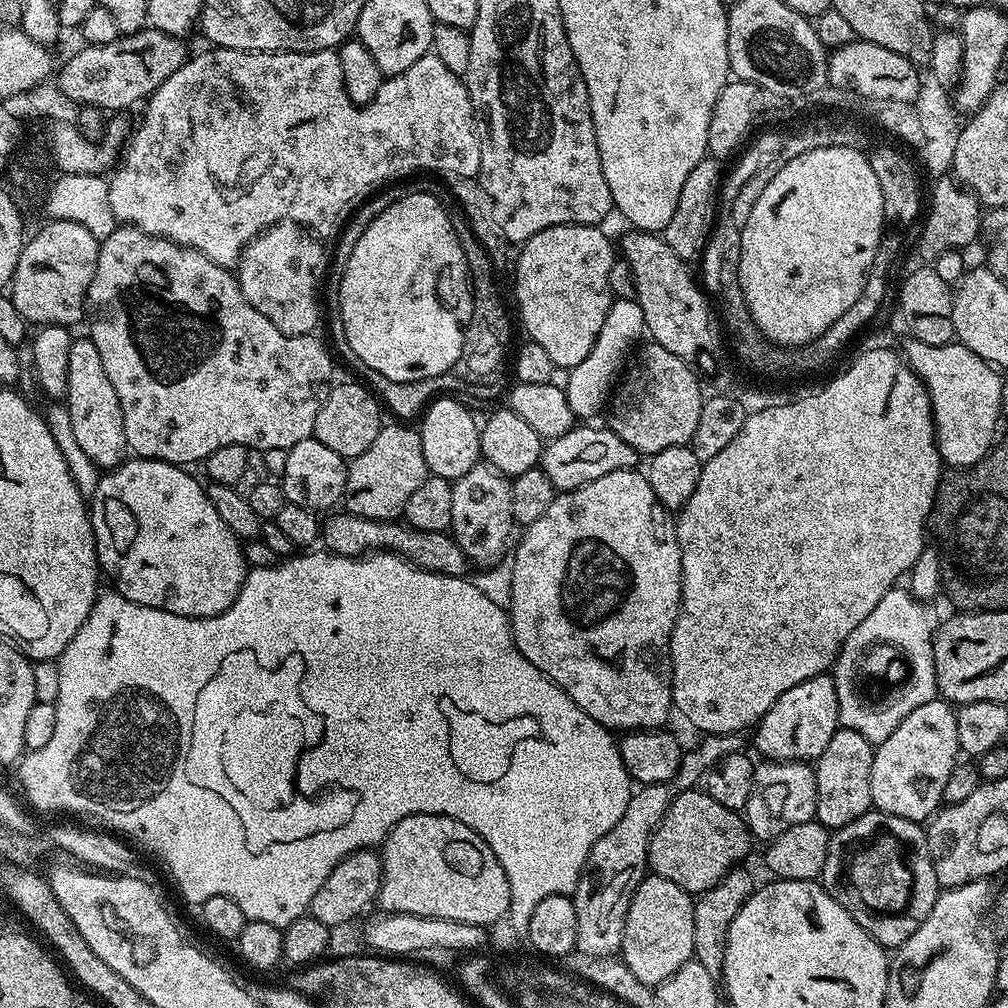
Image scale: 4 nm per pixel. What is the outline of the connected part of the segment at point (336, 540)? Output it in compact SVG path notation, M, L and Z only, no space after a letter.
M341 511L341 516L329 515L322 524L322 544L330 552L339 556L363 556L374 552L395 552L427 572L441 572L447 576L469 575L470 561L467 554L458 546L448 532L423 532L417 528L405 527L403 523L390 520L371 520L353 516L351 512Z

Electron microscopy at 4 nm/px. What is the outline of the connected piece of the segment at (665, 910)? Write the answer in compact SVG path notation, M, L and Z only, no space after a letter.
M655 874L645 875L640 885L632 891L632 901L626 914L624 937L620 943L620 952L630 966L638 982L658 985L671 978L675 972L694 956L694 900L685 888L679 888L674 882Z

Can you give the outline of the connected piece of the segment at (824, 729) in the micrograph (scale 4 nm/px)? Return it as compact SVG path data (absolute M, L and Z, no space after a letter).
M831 675L815 676L798 686L790 686L770 706L770 710L755 725L756 748L765 761L815 762L826 750L830 738L840 727L836 680Z

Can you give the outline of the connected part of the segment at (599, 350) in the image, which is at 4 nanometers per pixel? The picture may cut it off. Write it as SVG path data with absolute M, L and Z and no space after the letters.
M639 306L631 307L612 307L590 354L586 354L586 358L582 358L582 362L578 362L578 366L567 369L568 381L563 381L562 387L566 394L566 402L570 402L570 408L577 418L596 416L600 411L602 411L601 413L605 411L606 405L629 363L630 353L637 347L636 339L640 335L642 337L645 335L642 310Z

